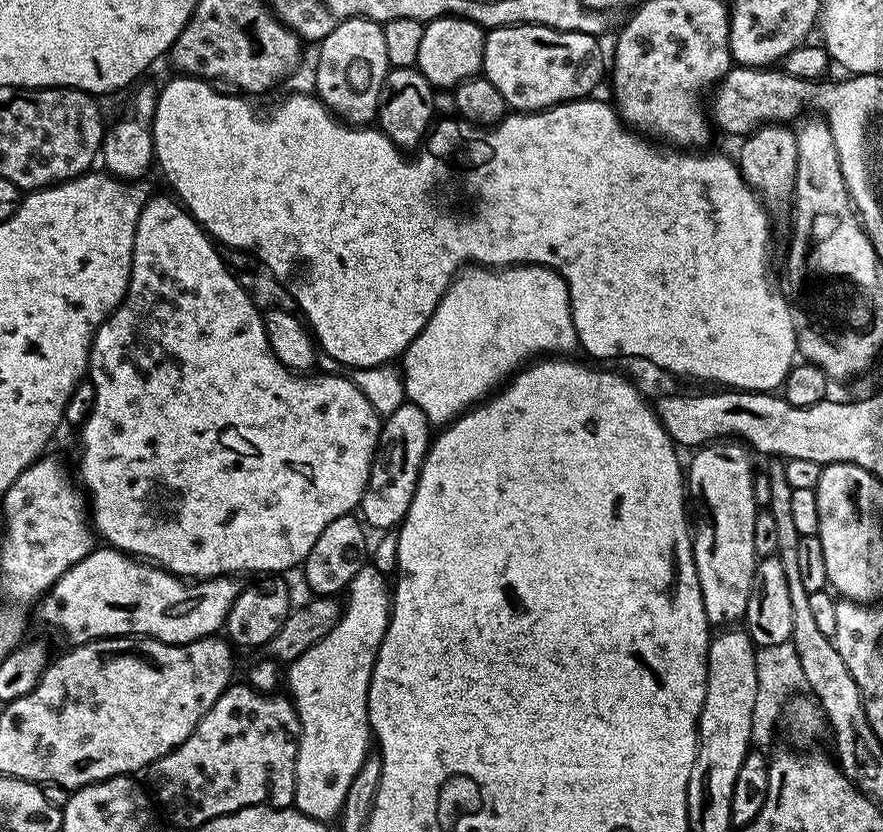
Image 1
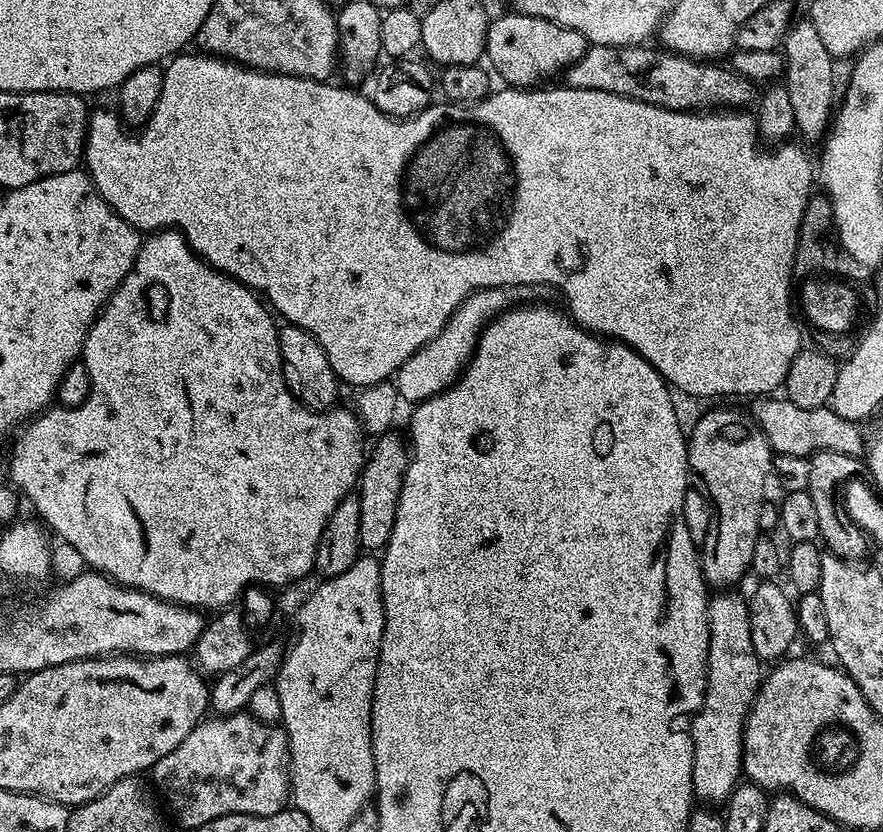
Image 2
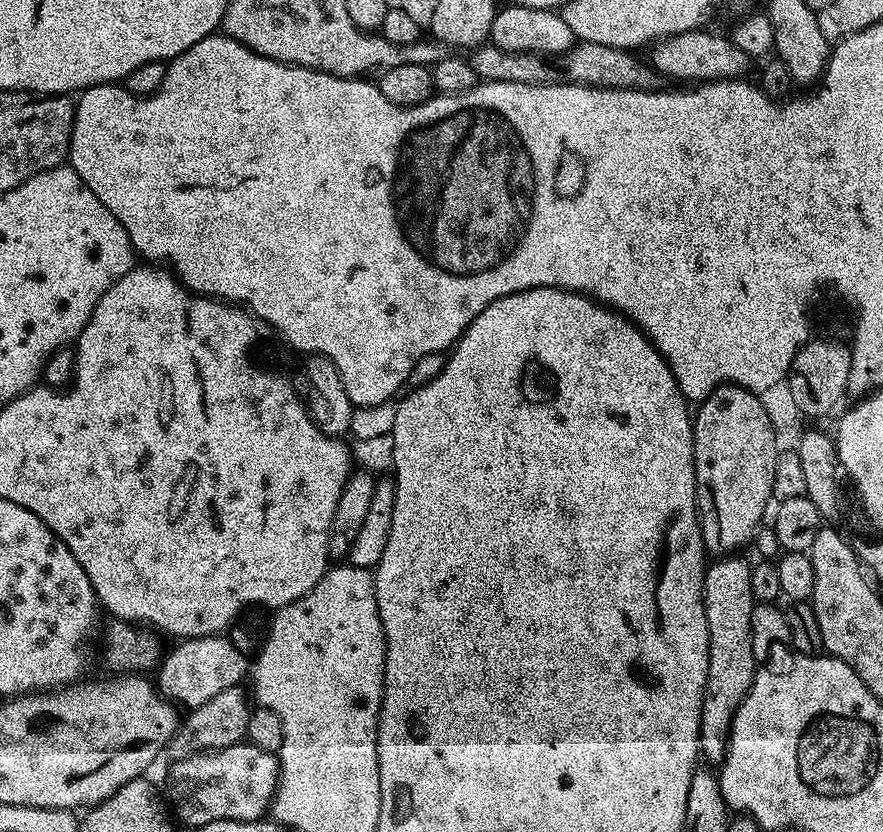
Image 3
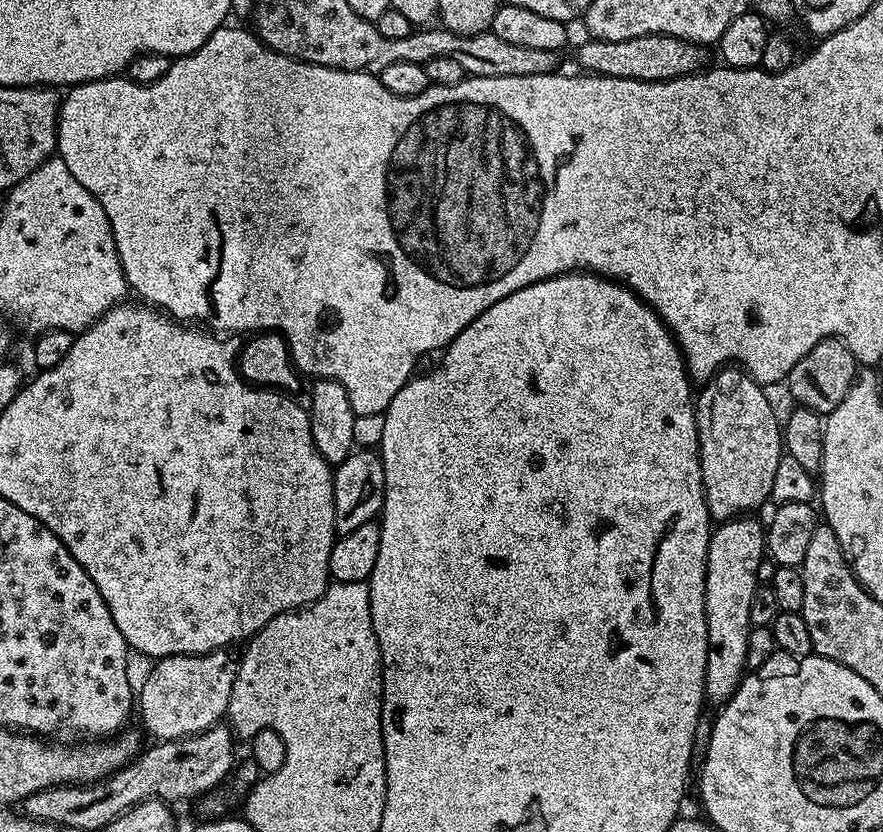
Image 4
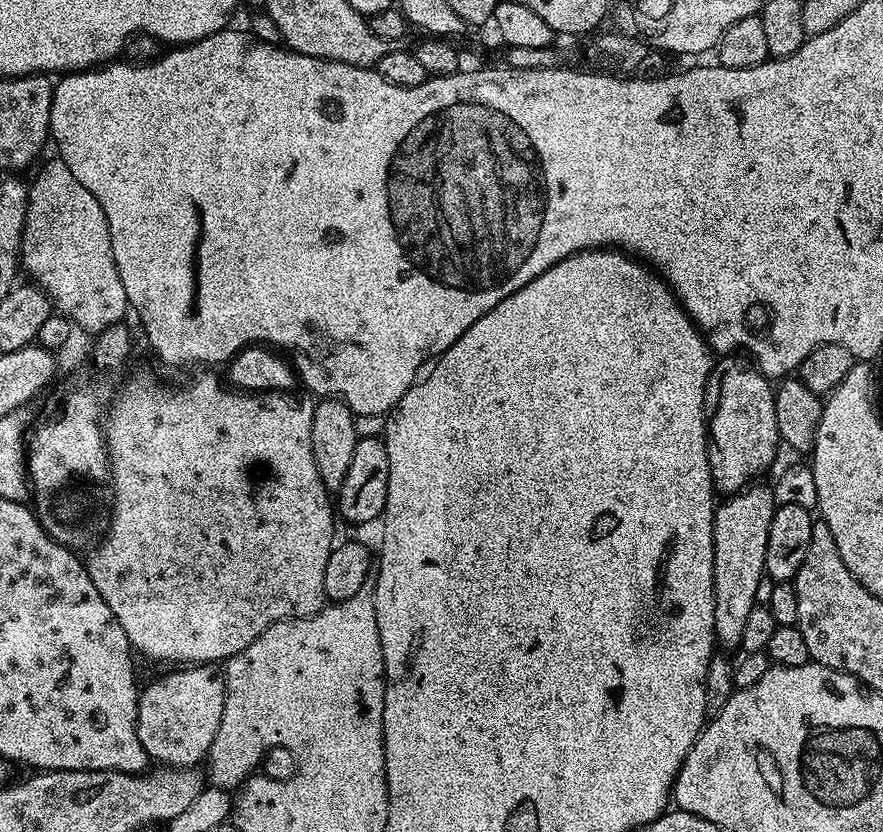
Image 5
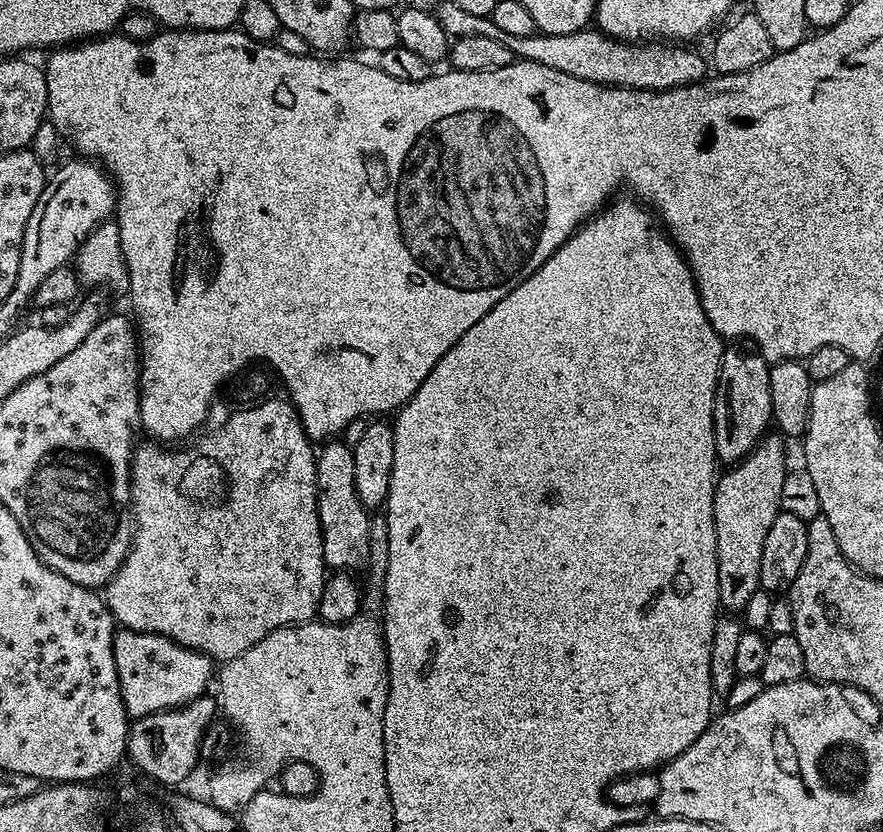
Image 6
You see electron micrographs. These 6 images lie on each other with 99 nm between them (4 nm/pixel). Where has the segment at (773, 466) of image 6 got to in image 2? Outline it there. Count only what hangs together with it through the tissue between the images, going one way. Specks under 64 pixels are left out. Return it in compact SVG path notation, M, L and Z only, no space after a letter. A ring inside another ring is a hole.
M724 590L719 594L713 595L708 602L708 681L704 691L704 701L702 706L696 711L696 715L691 717L690 731L692 733L692 794L697 801L703 802L708 806L723 805L732 789L742 780L742 769L744 766L744 724L748 721L748 711L752 708L752 703L756 700L756 695L760 693L762 683L762 661L754 650L754 638L750 638L750 614L748 613L748 600L740 597L736 590Z

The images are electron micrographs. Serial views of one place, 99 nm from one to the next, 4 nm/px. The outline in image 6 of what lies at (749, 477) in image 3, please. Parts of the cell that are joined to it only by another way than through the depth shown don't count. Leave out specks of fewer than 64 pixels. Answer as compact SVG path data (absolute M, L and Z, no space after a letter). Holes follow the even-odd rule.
M725 347L720 363L720 377L716 387L714 402L714 442L716 459L731 466L755 450L759 442L769 431L772 419L770 402L769 361L759 351L743 352L740 348Z

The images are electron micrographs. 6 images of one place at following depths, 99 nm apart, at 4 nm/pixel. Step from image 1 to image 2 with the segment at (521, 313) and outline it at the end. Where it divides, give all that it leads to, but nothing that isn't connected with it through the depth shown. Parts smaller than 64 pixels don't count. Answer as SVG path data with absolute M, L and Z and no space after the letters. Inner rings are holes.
M484 288L481 292L473 292L457 306L454 314L446 322L446 326L432 339L426 342L396 371L394 383L400 391L401 401L415 406L422 400L428 400L440 392L445 392L460 379L465 366L472 358L480 334L490 321L496 319L509 307L509 293L502 288Z

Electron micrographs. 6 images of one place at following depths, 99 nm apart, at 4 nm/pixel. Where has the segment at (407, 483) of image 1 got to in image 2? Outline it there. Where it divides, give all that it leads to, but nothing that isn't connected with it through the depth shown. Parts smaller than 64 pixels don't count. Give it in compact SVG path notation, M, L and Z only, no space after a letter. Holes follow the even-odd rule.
M389 430L379 437L373 448L371 445L370 455L365 459L364 469L360 471L358 538L361 549L372 554L379 553L388 545L388 539L394 530L394 522L398 514L398 498L402 494L402 482L408 469L410 455L409 445L406 443L405 437L401 436L396 433L396 430Z

